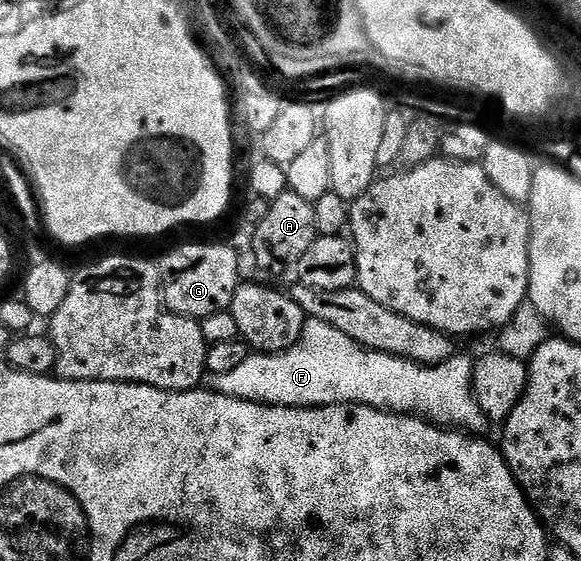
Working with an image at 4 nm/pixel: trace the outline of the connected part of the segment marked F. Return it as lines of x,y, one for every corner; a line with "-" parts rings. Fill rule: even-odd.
305,319
304,333
292,348
285,352
249,354
231,374
214,374
205,371
203,387
209,392
221,392
239,400
255,404
276,404
279,408
321,408
327,404
365,404
371,408
383,408
386,412
419,416
437,426
449,430
463,430
468,434
484,434
490,428
486,414
478,406
476,385
473,384
476,365
473,357
454,354
441,364
419,364
401,356
375,352
364,348
354,338
346,338
342,330
334,330
321,320

